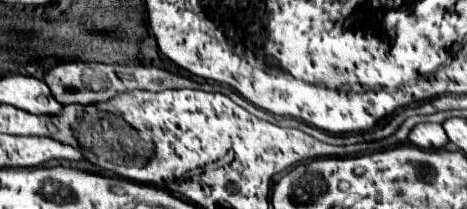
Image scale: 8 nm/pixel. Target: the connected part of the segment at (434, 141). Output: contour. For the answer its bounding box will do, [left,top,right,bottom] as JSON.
[409,124,449,148]

